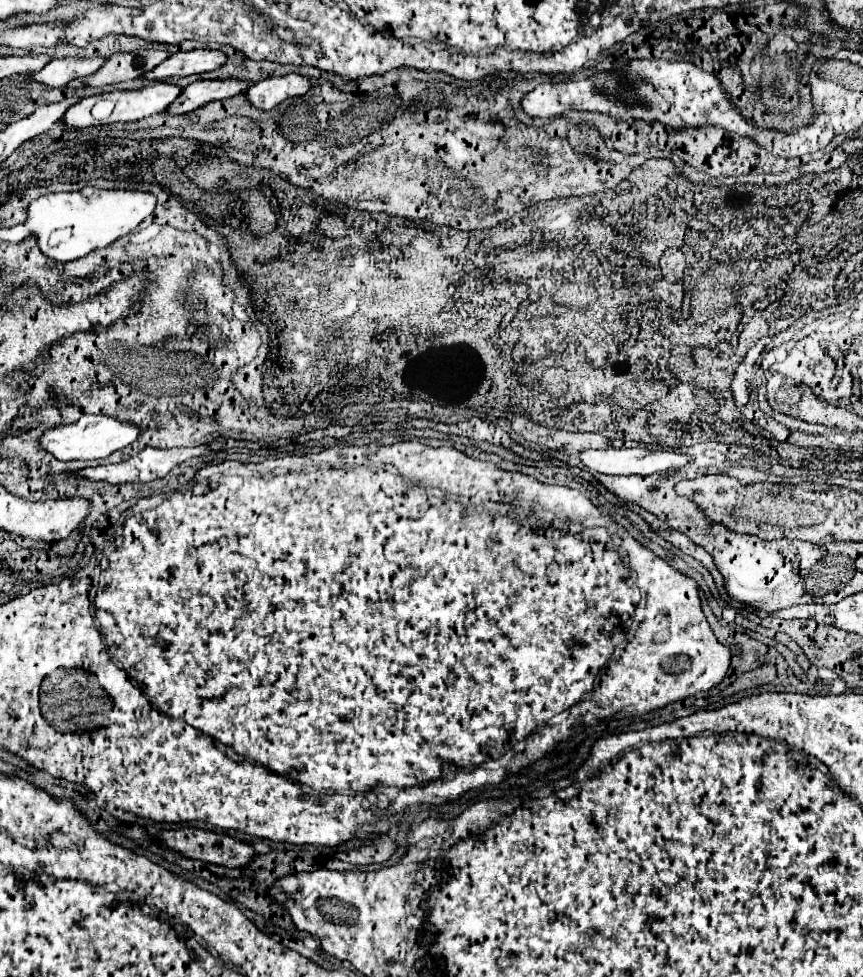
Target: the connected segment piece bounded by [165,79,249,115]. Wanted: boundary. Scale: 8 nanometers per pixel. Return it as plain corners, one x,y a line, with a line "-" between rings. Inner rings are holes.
225,79
225,81
197,81
187,85
181,95
165,109
165,113
171,115
185,115
191,113
211,101
227,99
237,93
245,93
249,83
237,81
237,79

